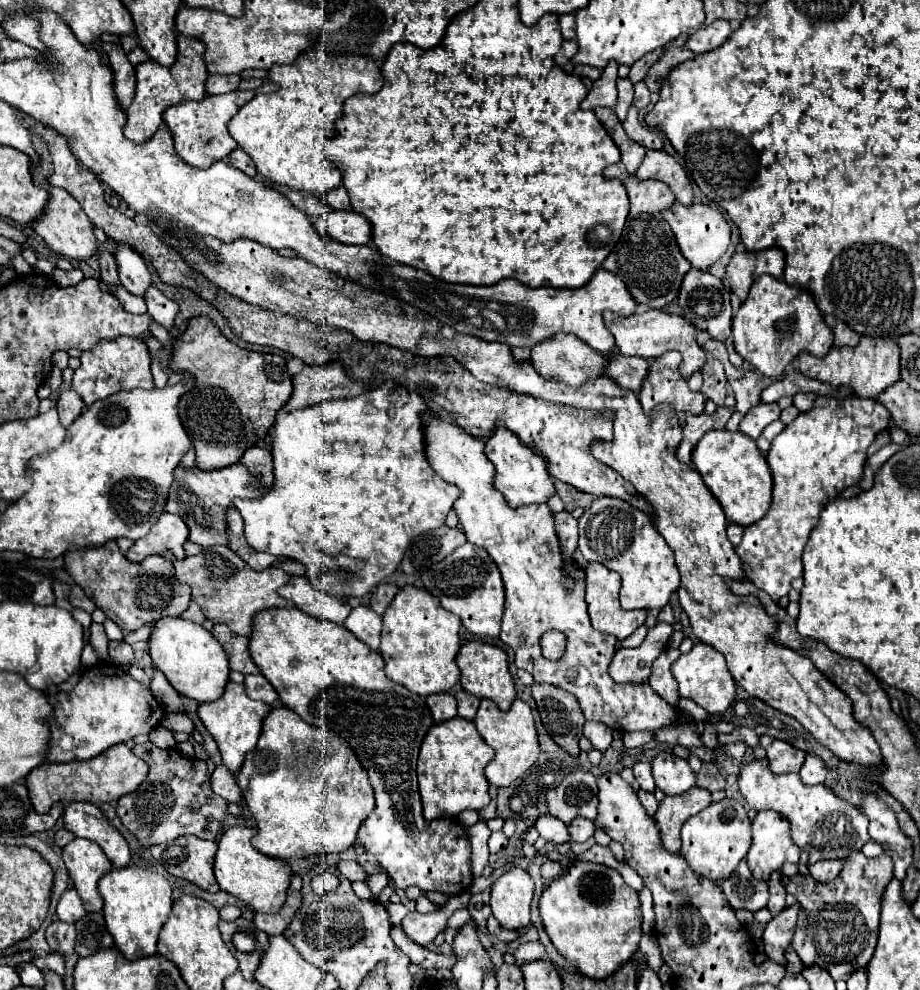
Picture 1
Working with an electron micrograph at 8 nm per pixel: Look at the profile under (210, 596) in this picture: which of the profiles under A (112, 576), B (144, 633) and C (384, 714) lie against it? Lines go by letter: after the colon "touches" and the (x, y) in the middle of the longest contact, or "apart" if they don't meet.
A: touches (176, 577)
B: apart
C: touches (265, 610)

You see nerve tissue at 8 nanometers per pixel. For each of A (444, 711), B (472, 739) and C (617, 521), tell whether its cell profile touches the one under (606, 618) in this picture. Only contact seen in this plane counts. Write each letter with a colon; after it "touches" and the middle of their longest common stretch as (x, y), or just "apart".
A: apart
B: apart
C: touches (619, 588)

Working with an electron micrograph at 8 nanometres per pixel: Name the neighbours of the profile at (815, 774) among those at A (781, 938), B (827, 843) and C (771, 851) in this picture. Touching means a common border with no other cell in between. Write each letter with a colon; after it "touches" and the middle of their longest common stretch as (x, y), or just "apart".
A: apart
B: touches (808, 783)
C: apart

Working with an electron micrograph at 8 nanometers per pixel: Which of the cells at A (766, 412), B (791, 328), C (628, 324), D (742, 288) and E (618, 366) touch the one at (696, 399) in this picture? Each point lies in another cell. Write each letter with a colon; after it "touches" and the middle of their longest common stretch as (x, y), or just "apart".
A: apart
B: apart
C: touches (679, 364)
D: apart
E: touches (645, 377)

